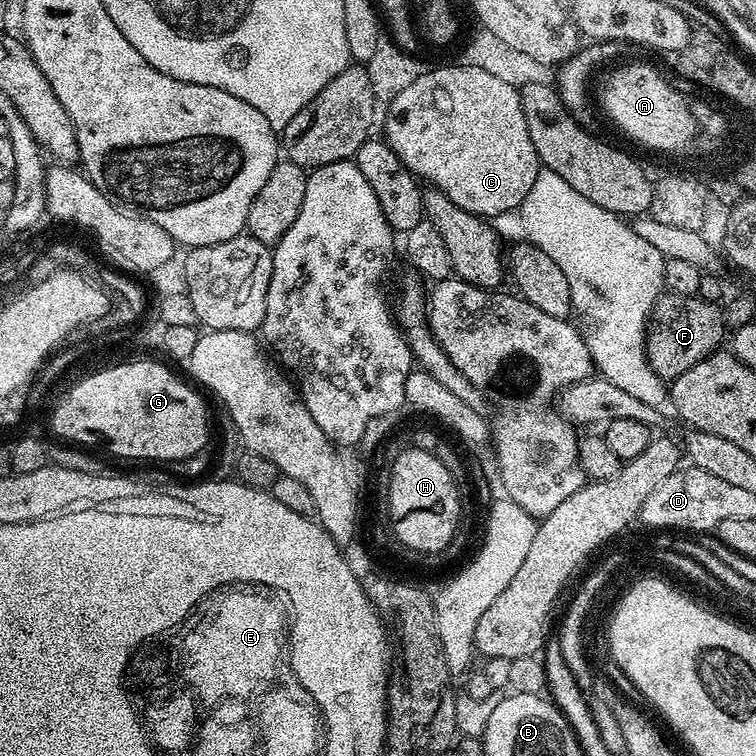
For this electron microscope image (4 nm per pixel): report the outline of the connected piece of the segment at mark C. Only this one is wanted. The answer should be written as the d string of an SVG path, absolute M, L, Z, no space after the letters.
M467 62L448 64L445 68L432 66L428 73L422 74L420 78L416 78L414 82L410 83L410 86L406 86L401 93L397 94L394 100L390 102L386 113L386 128L388 128L386 141L394 150L396 157L410 169L413 176L421 181L429 180L432 183L429 185L435 191L446 194L446 198L450 198L450 202L454 202L454 206L458 206L464 212L485 218L500 216L503 212L515 213L519 209L520 203L526 198L526 194L530 194L530 186L534 186L534 178L538 178L542 165L538 154L534 150L534 142L530 142L530 130L526 126L526 118L522 114L520 93L517 85L511 79L495 77L489 71L482 70L478 66Z

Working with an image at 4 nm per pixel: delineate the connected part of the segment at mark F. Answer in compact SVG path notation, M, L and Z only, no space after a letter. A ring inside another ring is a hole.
M663 293L657 300L650 317L651 326L645 335L645 348L651 368L665 382L671 382L711 356L723 344L728 327L723 309L699 296L682 296Z

